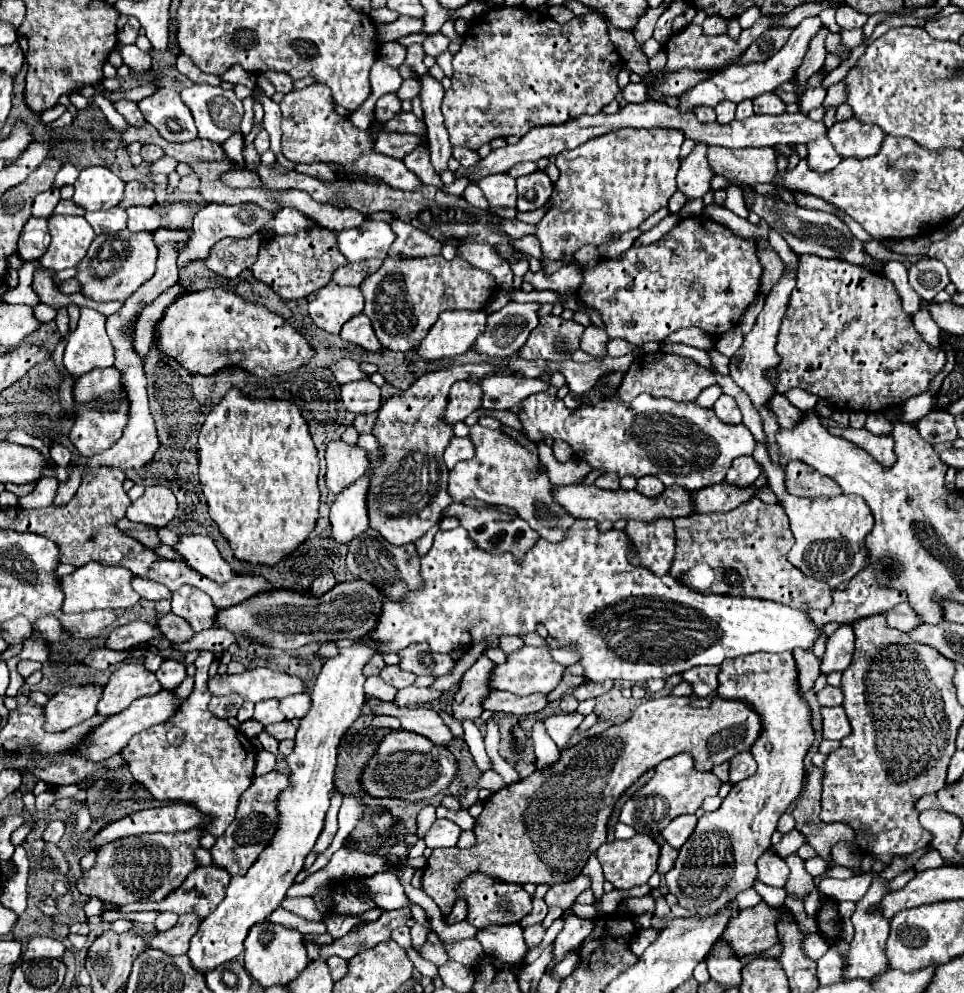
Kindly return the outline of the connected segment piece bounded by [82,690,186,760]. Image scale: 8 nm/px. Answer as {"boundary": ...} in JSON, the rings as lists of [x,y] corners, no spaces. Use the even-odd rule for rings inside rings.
{"boundary":[[[160,690],[160,692],[152,694],[152,696],[138,698],[138,700],[132,702],[126,710],[122,710],[120,714],[110,716],[102,726],[98,726],[96,730],[92,730],[92,736],[88,736],[88,746],[84,746],[82,754],[84,754],[86,758],[100,760],[100,758],[108,758],[108,756],[120,752],[120,750],[128,744],[128,740],[130,740],[134,734],[138,734],[138,732],[142,732],[142,730],[154,726],[154,724],[166,722],[172,714],[176,714],[176,712],[180,710],[180,706],[182,706],[184,702],[186,702],[186,698],[180,698],[174,690]]]}

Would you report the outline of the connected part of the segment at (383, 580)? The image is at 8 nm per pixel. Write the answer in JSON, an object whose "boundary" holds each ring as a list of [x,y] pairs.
{"boundary":[[[364,530],[364,534],[358,534],[350,544],[348,544],[348,556],[346,556],[346,566],[348,570],[376,588],[382,588],[386,594],[392,598],[402,598],[412,586],[420,586],[420,554],[414,544],[404,544],[404,546],[392,546],[386,538],[380,536],[378,530]]]}

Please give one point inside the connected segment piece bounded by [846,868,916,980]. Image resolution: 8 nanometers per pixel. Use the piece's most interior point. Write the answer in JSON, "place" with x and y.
{"place":[866,958]}

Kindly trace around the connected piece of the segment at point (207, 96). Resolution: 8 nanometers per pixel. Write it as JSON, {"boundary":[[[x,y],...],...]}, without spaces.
{"boundary":[[[192,84],[180,92],[184,104],[190,108],[198,138],[212,142],[224,142],[230,134],[240,130],[242,120],[242,102],[232,90],[208,84]]]}

